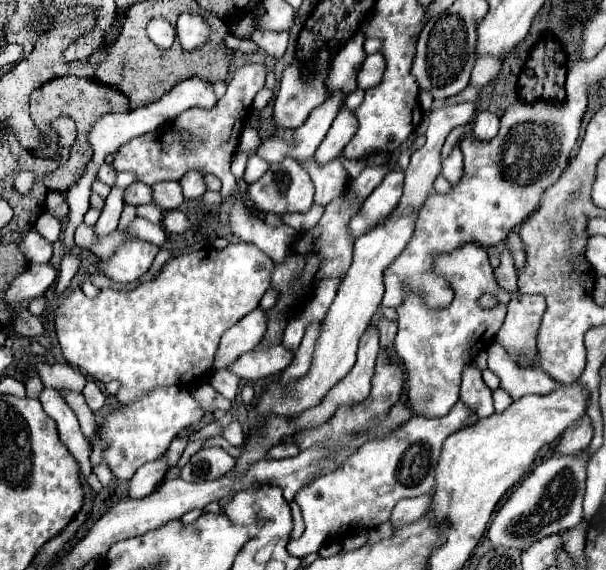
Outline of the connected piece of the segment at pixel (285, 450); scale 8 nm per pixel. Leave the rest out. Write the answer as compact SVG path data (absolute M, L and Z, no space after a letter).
M282 442L274 448L270 448L270 452L266 454L266 458L272 458L272 460L280 460L280 458L290 458L290 456L298 456L298 446L296 444L288 444L288 442Z

